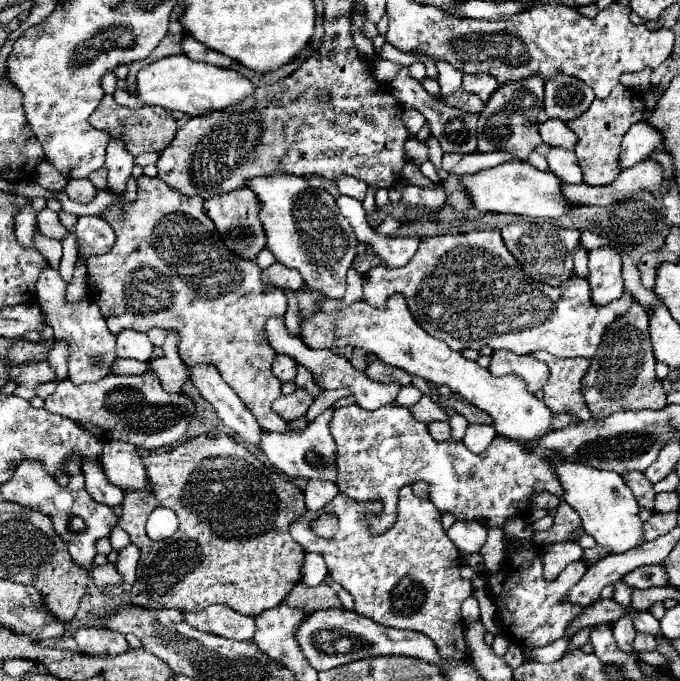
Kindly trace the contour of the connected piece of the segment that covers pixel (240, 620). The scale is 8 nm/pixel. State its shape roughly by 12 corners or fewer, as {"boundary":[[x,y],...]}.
{"boundary":[[225,606],[183,612],[201,632],[251,640],[255,618]]}

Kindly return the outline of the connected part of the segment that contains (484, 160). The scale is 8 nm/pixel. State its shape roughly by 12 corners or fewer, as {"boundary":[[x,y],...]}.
{"boundary":[[507,152],[465,154],[449,174],[475,174],[513,160]]}

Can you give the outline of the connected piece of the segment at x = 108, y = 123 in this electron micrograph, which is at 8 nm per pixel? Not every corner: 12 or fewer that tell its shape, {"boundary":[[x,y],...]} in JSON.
{"boundary":[[103,96],[89,124],[133,154],[163,152],[177,124],[159,106]]}

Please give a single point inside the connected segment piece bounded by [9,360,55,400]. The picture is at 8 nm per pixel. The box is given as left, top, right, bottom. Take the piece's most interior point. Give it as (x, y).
(27, 377)

